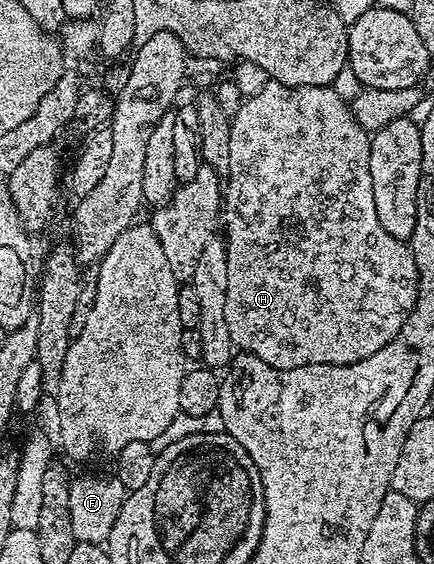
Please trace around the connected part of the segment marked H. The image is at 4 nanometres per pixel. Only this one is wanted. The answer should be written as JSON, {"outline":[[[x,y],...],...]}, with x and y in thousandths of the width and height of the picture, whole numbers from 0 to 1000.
{"outline":[[[618,144],[599,165],[560,174],[551,199],[532,209],[525,271],[516,298],[530,312],[516,317],[516,351],[507,362],[509,394],[521,394],[521,445],[516,443],[518,516],[512,543],[512,578],[532,610],[551,624],[599,633],[643,658],[684,658],[712,644],[802,647],[857,633],[931,576],[935,560],[963,527],[963,488],[952,449],[929,426],[903,420],[876,399],[866,385],[866,356],[857,349],[853,307],[855,241],[809,207],[800,177],[770,163],[767,152],[666,154],[659,149]]]}

